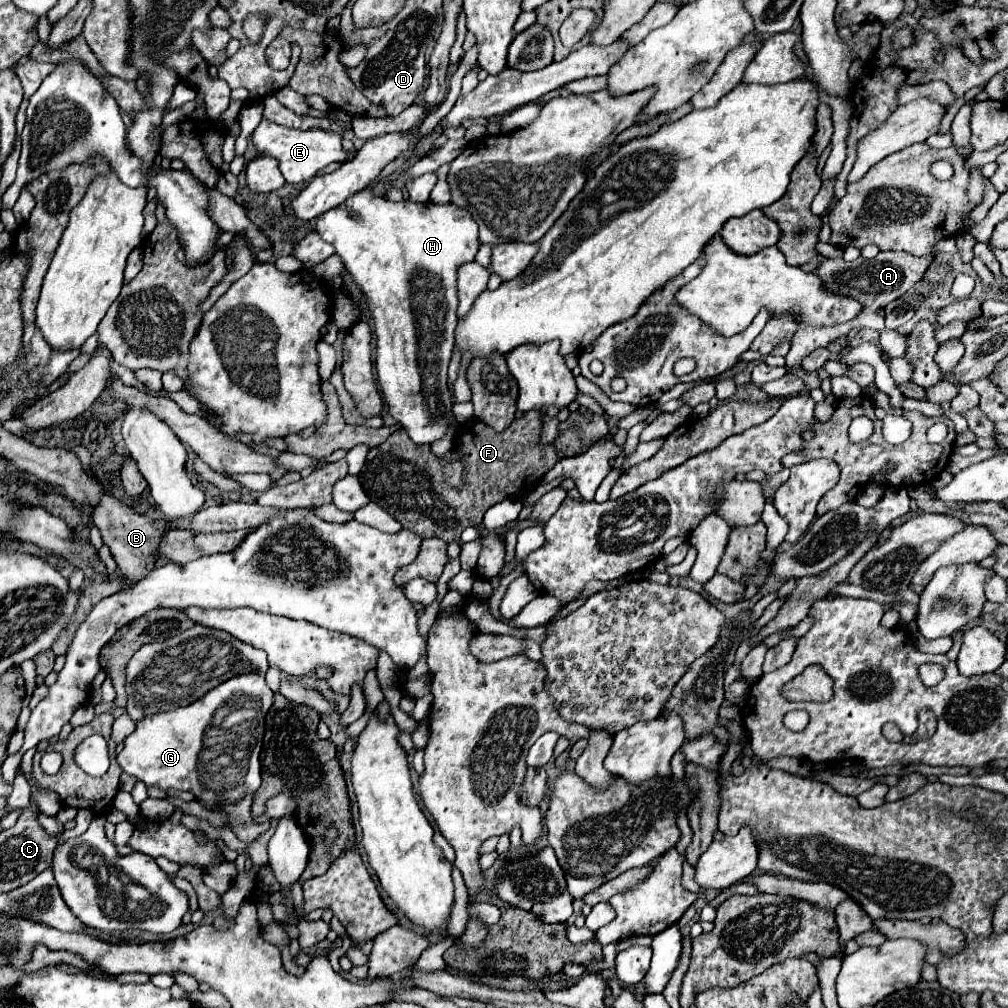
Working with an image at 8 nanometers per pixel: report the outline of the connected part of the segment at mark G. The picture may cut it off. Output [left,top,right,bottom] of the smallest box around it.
[117,672,275,808]

